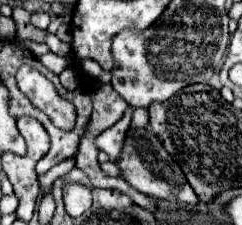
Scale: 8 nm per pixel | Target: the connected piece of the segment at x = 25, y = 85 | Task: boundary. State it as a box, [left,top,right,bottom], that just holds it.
[17,66,77,130]

